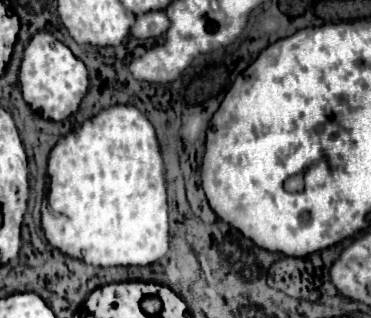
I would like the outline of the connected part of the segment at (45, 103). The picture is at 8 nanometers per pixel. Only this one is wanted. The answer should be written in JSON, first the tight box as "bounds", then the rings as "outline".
{"bounds":[18,32,88,120],"outline":[[[38,32],[32,36],[24,48],[18,80],[28,106],[46,120],[64,120],[72,116],[88,90],[88,70],[84,62],[78,60],[70,48],[56,40],[50,32]]]}

